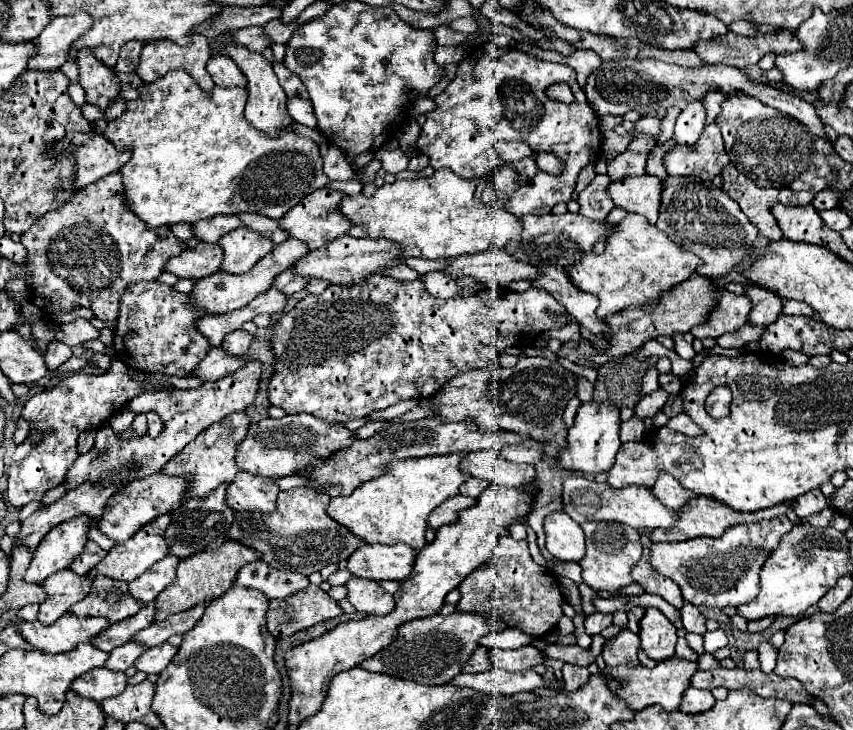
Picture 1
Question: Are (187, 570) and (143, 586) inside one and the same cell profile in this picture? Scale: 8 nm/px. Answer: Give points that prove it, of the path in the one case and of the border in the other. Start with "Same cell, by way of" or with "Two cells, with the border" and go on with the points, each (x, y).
Two cells, with the border (155, 602), (158, 595), (161, 595), (161, 592), (166, 590), (166, 587), (174, 583), (181, 560)

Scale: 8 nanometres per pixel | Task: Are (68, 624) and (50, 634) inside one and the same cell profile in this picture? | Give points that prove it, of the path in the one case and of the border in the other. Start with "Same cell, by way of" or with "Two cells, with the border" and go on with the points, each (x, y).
Same cell, by way of (58, 635)

